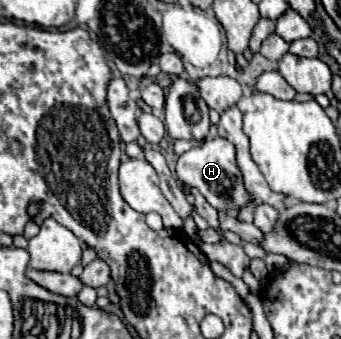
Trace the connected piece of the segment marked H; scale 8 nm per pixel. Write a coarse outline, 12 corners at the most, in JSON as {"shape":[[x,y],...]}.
{"shape":[[226,138],[178,158],[176,174],[220,212],[248,200]]}

